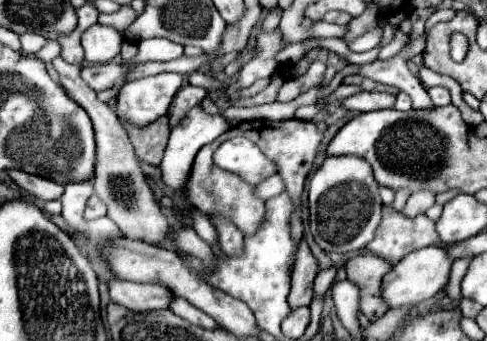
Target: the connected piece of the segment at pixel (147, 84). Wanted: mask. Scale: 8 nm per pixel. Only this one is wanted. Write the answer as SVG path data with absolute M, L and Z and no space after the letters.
M159 73L129 81L117 97L115 113L135 127L145 127L167 115L171 99L181 85L183 75L177 73Z

